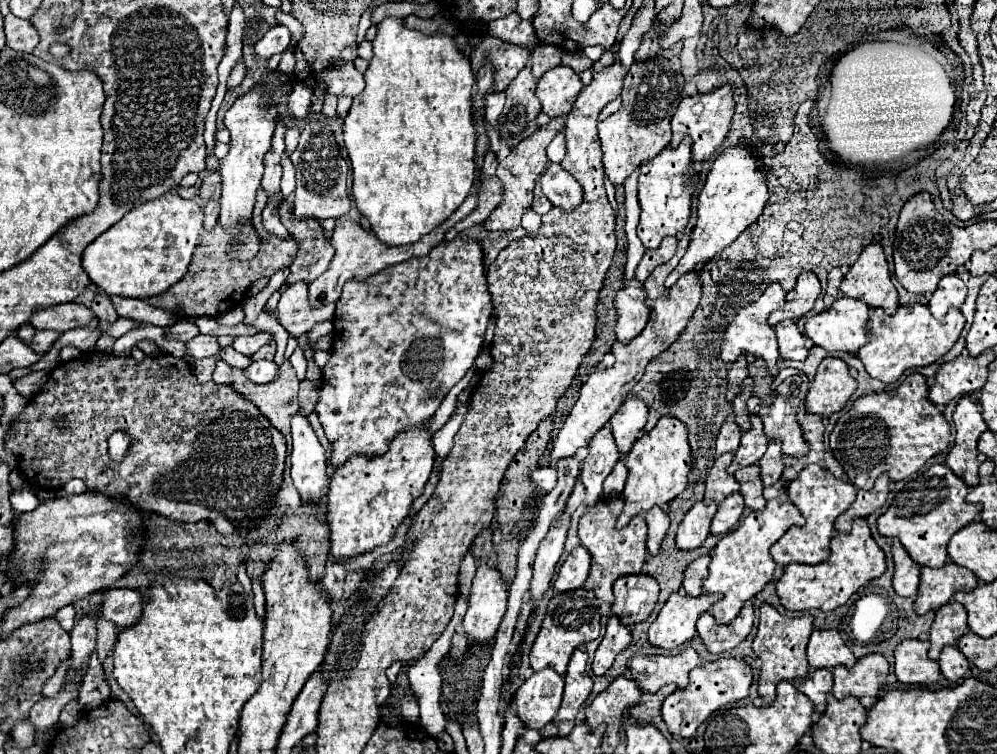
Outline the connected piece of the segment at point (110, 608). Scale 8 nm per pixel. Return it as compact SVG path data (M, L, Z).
M131 588L109 590L103 596L103 618L119 628L131 628L143 612L143 596Z

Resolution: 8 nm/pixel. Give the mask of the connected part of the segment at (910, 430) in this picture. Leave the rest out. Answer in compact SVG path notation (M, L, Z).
M913 372L895 390L881 392L881 394L867 394L867 396L857 398L853 402L853 406L849 408L849 412L845 412L837 420L837 424L831 432L831 450L833 450L833 456L839 460L839 464L843 466L849 480L857 488L871 490L877 476L883 472L887 472L893 482L903 480L903 478L911 476L913 472L917 472L929 458L947 450L949 436L951 436L949 424L943 418L943 414L939 412L939 408L935 404L931 404L931 400L927 398L927 390L929 388L927 388L925 376L921 376L919 372Z

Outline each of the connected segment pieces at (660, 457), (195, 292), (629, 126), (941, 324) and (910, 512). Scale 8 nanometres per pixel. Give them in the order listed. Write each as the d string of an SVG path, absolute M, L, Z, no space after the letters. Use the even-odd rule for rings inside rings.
M671 416L661 418L649 434L643 434L633 444L625 462L627 462L627 468L629 468L629 476L627 476L625 490L623 490L625 506L623 506L623 512L617 518L617 524L615 524L617 528L623 528L635 514L645 514L653 506L669 504L673 498L677 498L687 488L687 474L691 470L691 450L689 450L689 442L687 442L687 428L683 428L683 424L679 424L679 420L675 420Z
M217 222L213 230L203 234L201 244L195 250L193 260L191 260L189 270L183 276L183 280L173 284L167 292L149 298L147 302L155 308L163 308L167 312L175 312L175 314L183 314L183 316L191 316L191 318L197 318L197 316L215 318L215 316L227 312L229 308L239 306L245 300L249 286L253 282L257 282L259 278L271 278L277 270L291 266L291 262L295 260L297 250L299 250L293 236L279 238L275 234L267 234L265 238L259 236L261 248L255 254L255 258L251 258L247 262L237 262L237 260L231 260L231 256L229 256L229 246L233 244L233 240L235 240L233 234L229 234Z
M657 26L647 32L641 42L641 48L635 54L635 62L625 78L621 92L623 108L609 116L605 122L599 122L599 140L603 150L603 168L613 186L621 186L623 180L641 166L643 160L655 158L671 142L671 118L675 108L681 102L683 74L681 74L681 42L669 50L659 50L663 38L655 34Z
M899 306L893 316L887 316L881 308L871 308L869 312L869 332L871 340L859 348L857 358L865 364L865 370L871 378L877 378L885 384L895 382L905 370L929 366L945 356L953 344L957 342L961 330L965 326L965 318L957 308L951 308L945 318L937 320L927 306Z
M933 464L897 492L887 512L877 518L877 532L881 536L897 538L919 566L939 568L947 562L949 538L967 522L977 520L981 512L979 504L965 502L967 492L969 486L963 484L963 480L959 480L945 464Z

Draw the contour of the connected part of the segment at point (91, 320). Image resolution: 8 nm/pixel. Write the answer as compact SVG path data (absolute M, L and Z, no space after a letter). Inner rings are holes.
M57 304L49 308L37 310L31 318L29 324L37 330L57 330L57 332L67 332L73 328L81 326L97 326L97 318L93 310L85 308L83 304Z

